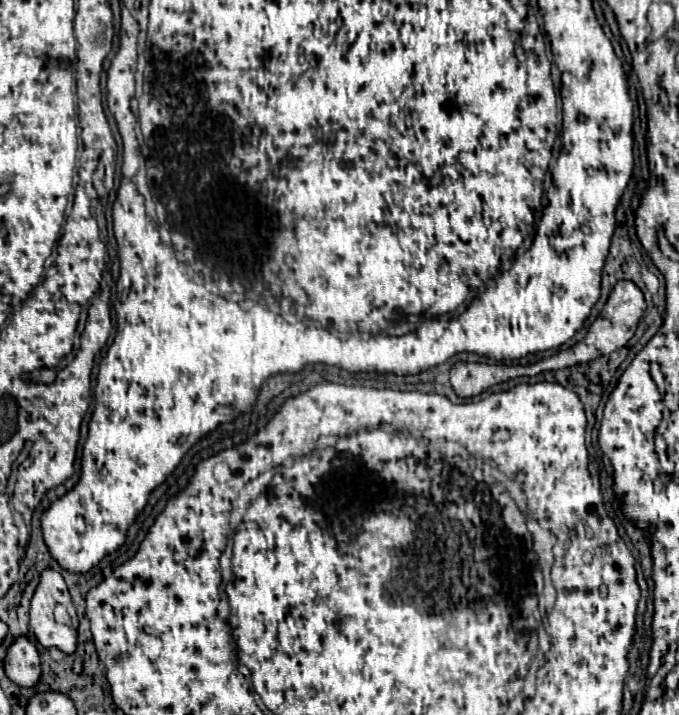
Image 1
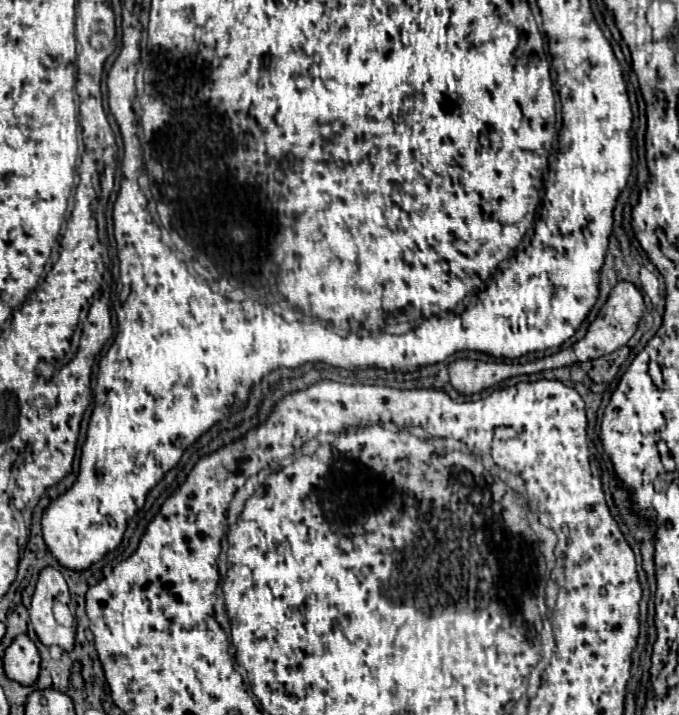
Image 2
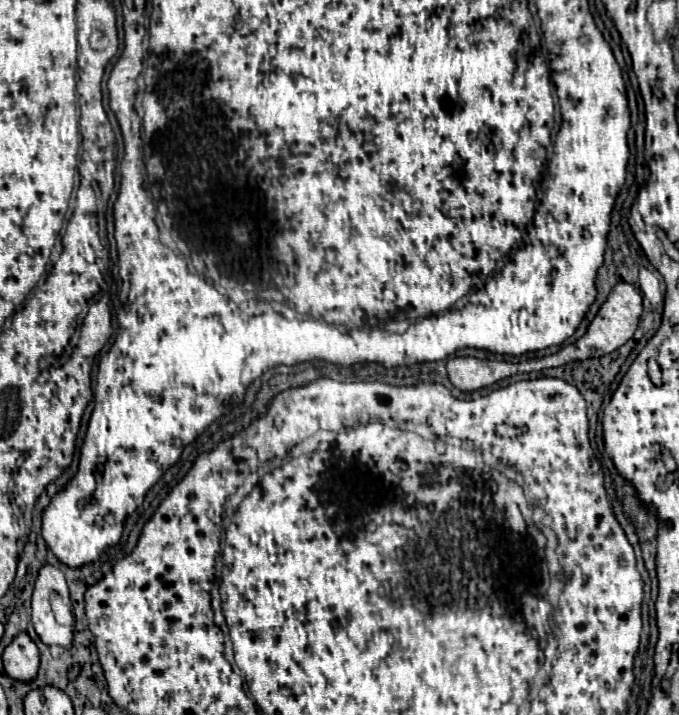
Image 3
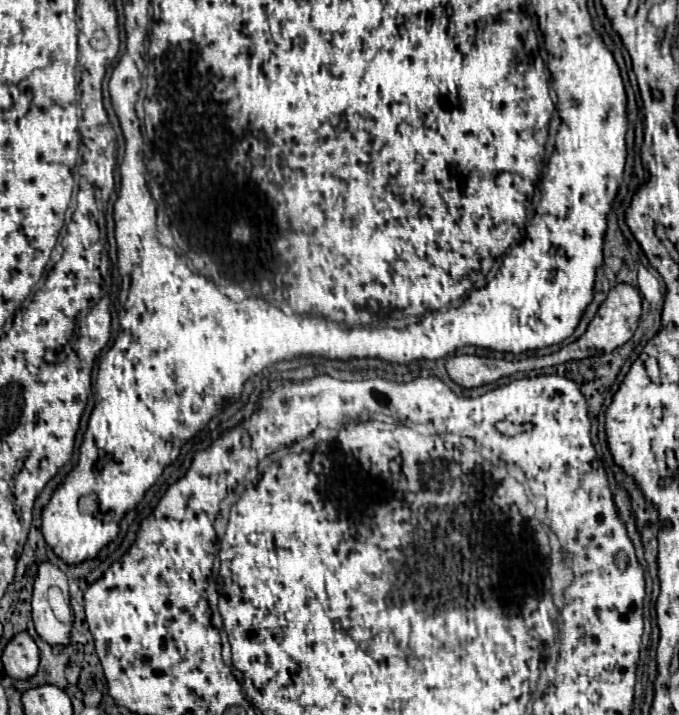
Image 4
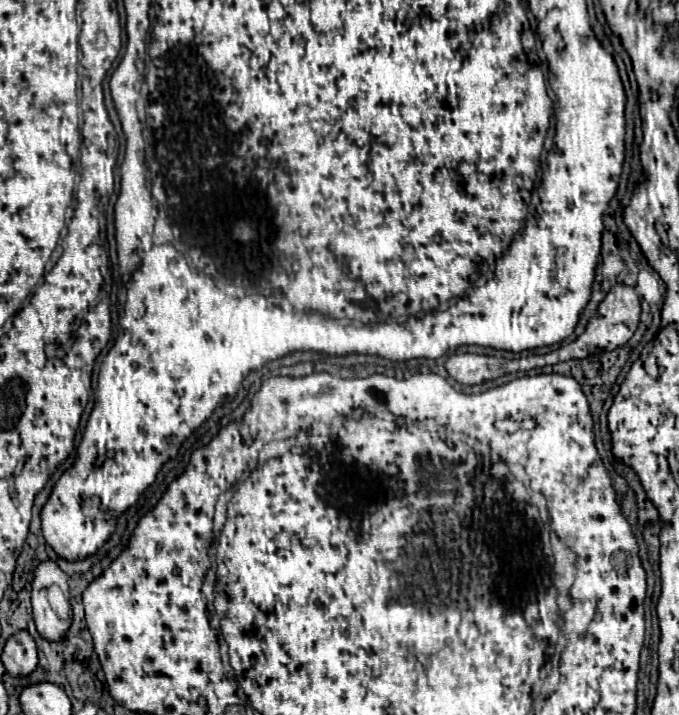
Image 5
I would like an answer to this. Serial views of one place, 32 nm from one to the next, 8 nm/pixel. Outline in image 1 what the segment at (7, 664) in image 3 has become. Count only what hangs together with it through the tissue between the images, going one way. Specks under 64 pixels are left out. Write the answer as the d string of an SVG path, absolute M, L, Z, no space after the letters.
M20 636L20 640L16 640L12 648L8 648L4 668L6 668L6 676L18 686L22 688L36 686L42 674L40 654L36 646L26 636Z

